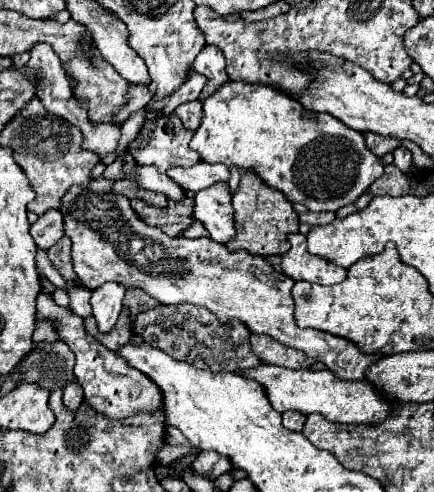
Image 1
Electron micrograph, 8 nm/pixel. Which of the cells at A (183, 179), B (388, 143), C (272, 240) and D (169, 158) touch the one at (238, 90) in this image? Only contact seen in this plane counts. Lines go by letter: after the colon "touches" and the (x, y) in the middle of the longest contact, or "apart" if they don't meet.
A: touches (216, 162)
B: touches (369, 148)
C: touches (269, 186)
D: touches (193, 149)

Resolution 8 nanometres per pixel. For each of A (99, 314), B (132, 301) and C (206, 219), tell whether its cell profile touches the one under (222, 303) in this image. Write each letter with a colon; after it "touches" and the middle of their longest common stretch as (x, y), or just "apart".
A: touches (110, 281)
B: touches (146, 293)
C: touches (217, 242)

